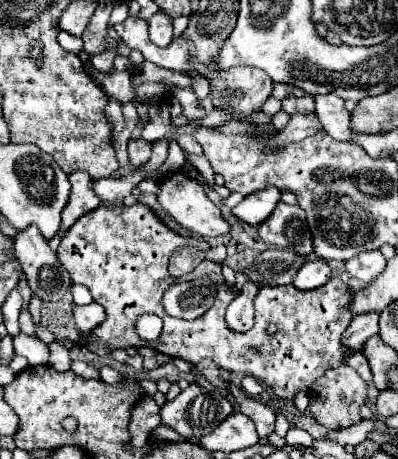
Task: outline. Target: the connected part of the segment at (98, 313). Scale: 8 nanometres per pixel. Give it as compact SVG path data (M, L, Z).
M93 301L92 303L84 306L75 305L73 316L77 327L82 333L81 337L75 344L82 346L86 342L89 331L104 321L106 313L102 305Z

